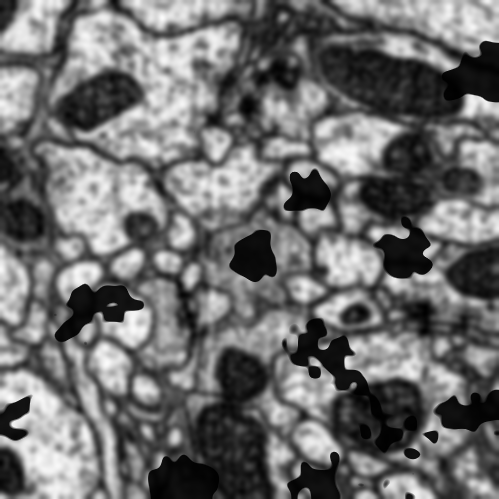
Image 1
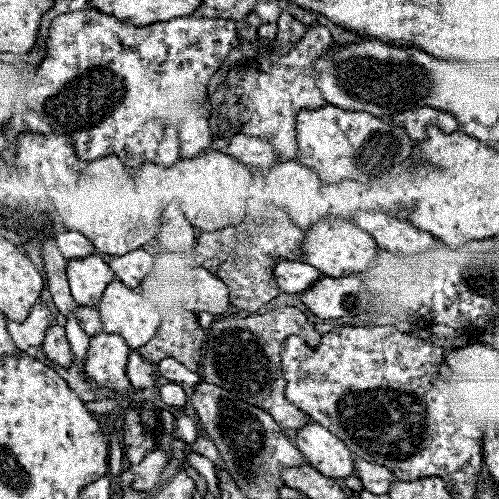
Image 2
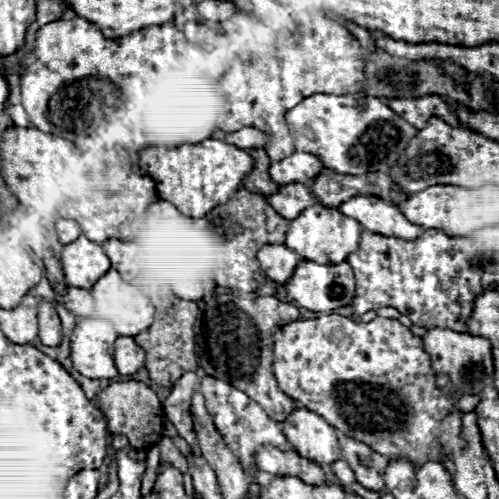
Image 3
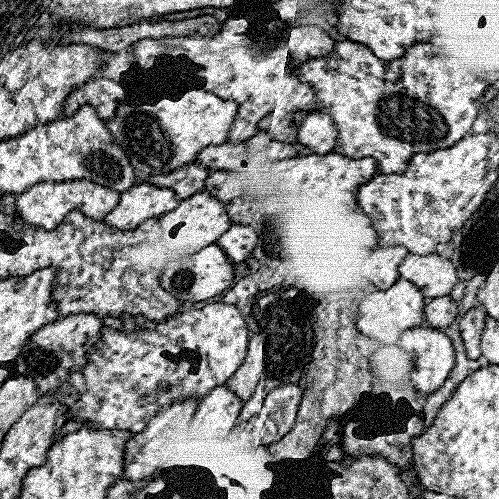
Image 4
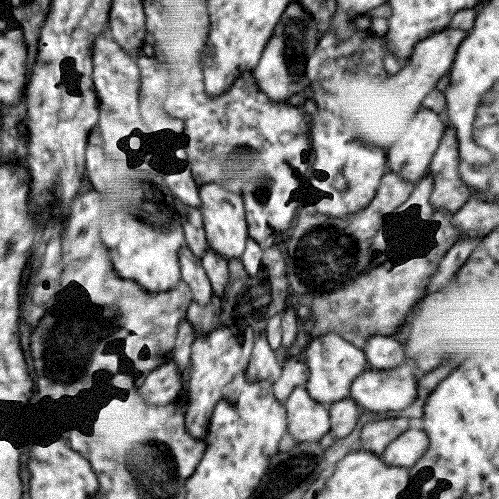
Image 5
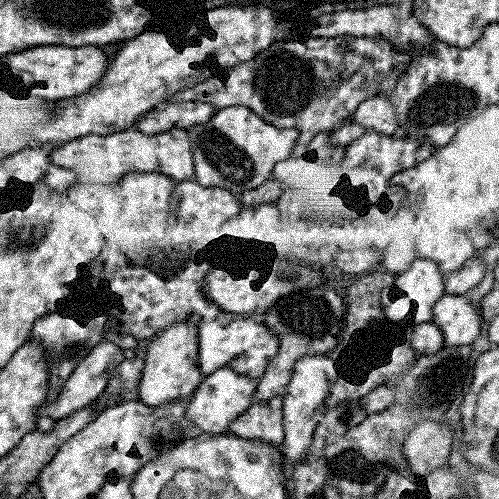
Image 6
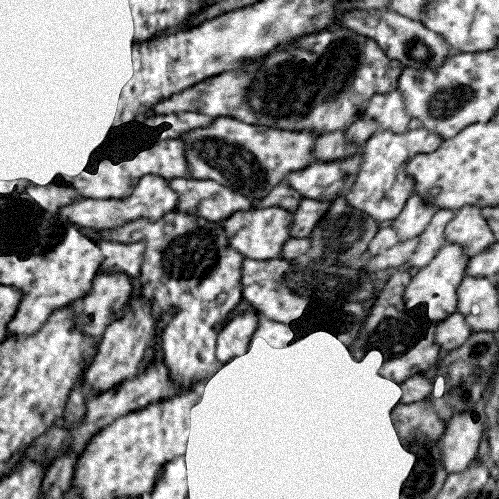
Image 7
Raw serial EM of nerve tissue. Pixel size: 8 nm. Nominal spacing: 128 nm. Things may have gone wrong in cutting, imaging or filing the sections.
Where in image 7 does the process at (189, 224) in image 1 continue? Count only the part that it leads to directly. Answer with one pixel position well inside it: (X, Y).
(415, 218)

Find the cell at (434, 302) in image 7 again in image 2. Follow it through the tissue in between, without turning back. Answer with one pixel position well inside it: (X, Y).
(123, 312)

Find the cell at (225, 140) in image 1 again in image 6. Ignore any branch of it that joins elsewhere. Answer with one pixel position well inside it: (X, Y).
(375, 112)

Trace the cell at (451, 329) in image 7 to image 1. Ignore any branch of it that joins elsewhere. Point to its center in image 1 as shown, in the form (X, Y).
(144, 389)

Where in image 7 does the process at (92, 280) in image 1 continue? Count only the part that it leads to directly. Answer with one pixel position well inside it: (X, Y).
(469, 228)

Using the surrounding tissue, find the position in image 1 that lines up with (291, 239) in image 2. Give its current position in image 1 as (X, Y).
(283, 240)

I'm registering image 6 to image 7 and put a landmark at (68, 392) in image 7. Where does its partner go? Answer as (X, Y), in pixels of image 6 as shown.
(45, 406)

